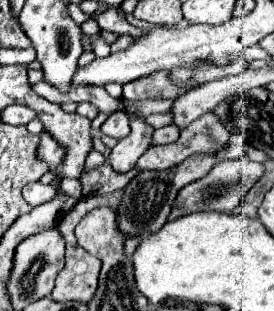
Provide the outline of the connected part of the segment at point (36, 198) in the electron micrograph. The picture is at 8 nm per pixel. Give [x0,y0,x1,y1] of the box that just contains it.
[24,182,56,206]

